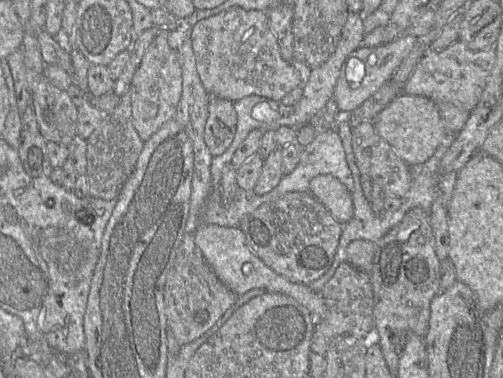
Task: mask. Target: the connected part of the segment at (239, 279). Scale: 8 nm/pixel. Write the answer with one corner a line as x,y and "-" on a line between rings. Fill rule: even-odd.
201,224
194,232
194,242
218,279
237,295
253,289
264,289
266,293
279,293
291,297
304,306
317,322
325,314
325,304
320,293
308,285
293,282
275,273
252,251
243,231
237,228
214,224

